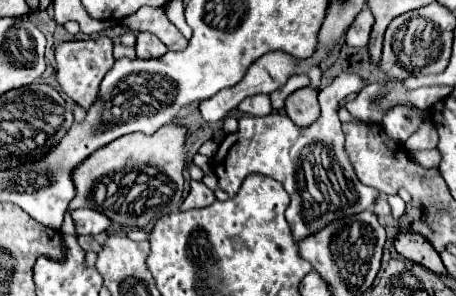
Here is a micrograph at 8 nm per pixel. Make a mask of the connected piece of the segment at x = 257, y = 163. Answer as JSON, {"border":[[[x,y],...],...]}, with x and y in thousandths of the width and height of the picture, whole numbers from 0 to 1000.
{"border":[[[750,243],[746,257],[737,257],[728,284],[702,304],[702,399],[671,432],[649,426],[618,378],[596,378],[570,399],[531,392],[522,405],[522,446],[509,459],[518,473],[504,486],[504,466],[496,459],[469,527],[465,568],[478,595],[478,635],[469,642],[474,669],[500,676],[518,662],[531,608],[548,581],[588,588],[592,601],[610,608],[636,662],[632,757],[649,824],[671,797],[693,791],[732,743],[789,723],[816,703],[833,649],[825,635],[798,628],[785,608],[776,561],[754,507],[754,453],[741,405],[746,338],[754,338],[763,318],[785,318],[798,291],[803,270],[785,250]]]}

